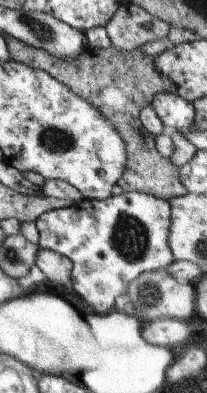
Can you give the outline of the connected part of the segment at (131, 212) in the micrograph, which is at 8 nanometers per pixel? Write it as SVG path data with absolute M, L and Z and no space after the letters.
M128 191L102 200L82 198L69 207L41 214L35 223L39 232L38 247L63 254L71 260L72 286L94 313L110 312L115 308L116 298L126 295L127 286L142 273L165 268L174 260L169 247L170 203L151 194Z

